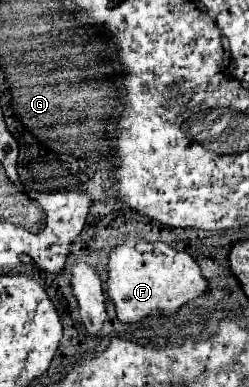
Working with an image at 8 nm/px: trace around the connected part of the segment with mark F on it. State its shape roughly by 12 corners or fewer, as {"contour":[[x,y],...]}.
{"contour":[[164,242],[108,254],[120,322],[174,314],[208,290],[188,252]]}

